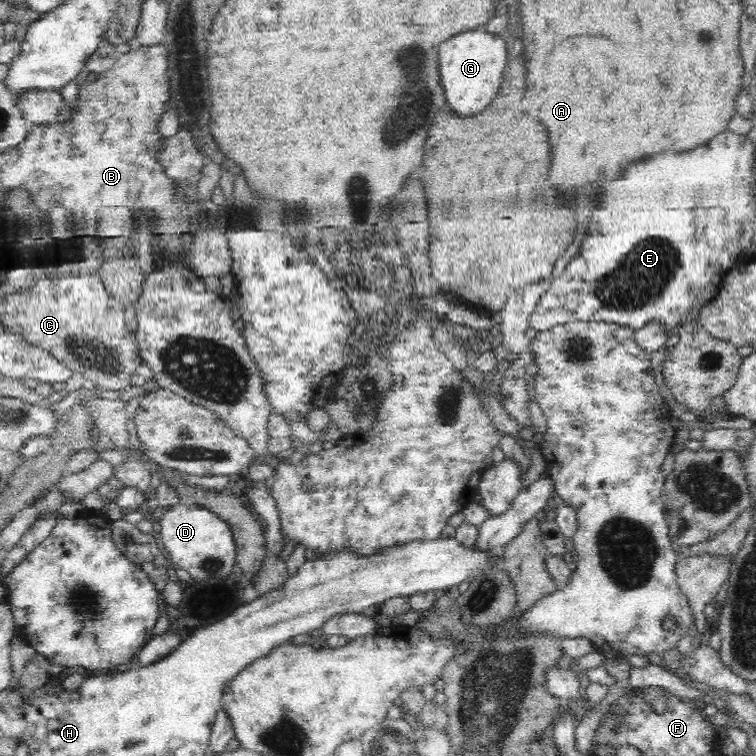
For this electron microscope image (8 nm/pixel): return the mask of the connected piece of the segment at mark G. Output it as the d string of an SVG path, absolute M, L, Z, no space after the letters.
M481 28L440 44L440 84L456 116L476 116L496 98L505 76L507 56L504 38Z

